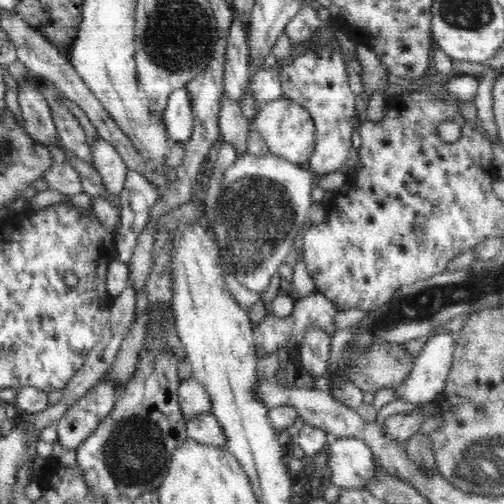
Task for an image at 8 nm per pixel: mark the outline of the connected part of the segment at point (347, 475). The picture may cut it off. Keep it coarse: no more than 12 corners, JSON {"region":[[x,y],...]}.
{"region":[[328,437],[332,484],[365,489],[373,452],[354,437]]}

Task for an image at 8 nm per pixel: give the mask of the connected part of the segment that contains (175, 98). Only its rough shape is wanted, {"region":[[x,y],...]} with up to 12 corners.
{"region":[[187,86],[169,96],[163,124],[171,141],[185,142],[194,129]]}

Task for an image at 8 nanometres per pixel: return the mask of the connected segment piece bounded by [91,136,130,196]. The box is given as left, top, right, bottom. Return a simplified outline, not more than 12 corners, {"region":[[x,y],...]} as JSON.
{"region":[[99,136],[92,144],[92,165],[105,188],[121,196],[128,165]]}

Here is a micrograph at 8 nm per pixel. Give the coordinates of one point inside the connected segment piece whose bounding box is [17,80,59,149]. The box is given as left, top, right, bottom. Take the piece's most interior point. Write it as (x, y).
(37, 114)

